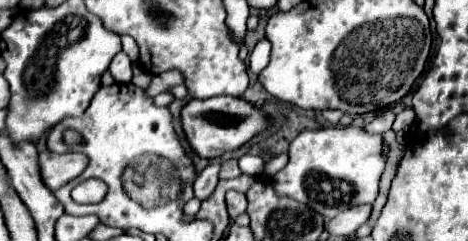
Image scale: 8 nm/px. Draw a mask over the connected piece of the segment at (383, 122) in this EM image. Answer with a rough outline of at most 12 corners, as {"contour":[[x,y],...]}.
{"contour":[[393,111],[377,115],[363,129],[367,133],[379,133],[391,129]]}

